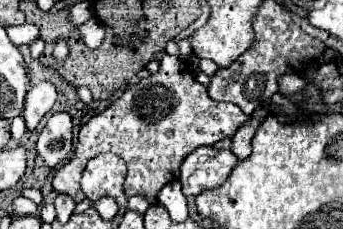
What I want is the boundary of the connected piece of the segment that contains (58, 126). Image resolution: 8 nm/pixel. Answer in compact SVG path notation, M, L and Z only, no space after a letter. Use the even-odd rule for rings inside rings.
M66 112L54 114L44 130L38 136L36 144L38 156L46 162L46 166L56 168L70 156L72 150L72 120Z

